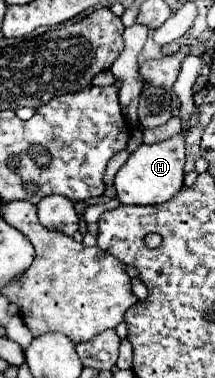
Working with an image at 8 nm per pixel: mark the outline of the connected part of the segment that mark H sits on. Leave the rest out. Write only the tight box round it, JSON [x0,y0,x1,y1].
[114,132,184,204]

